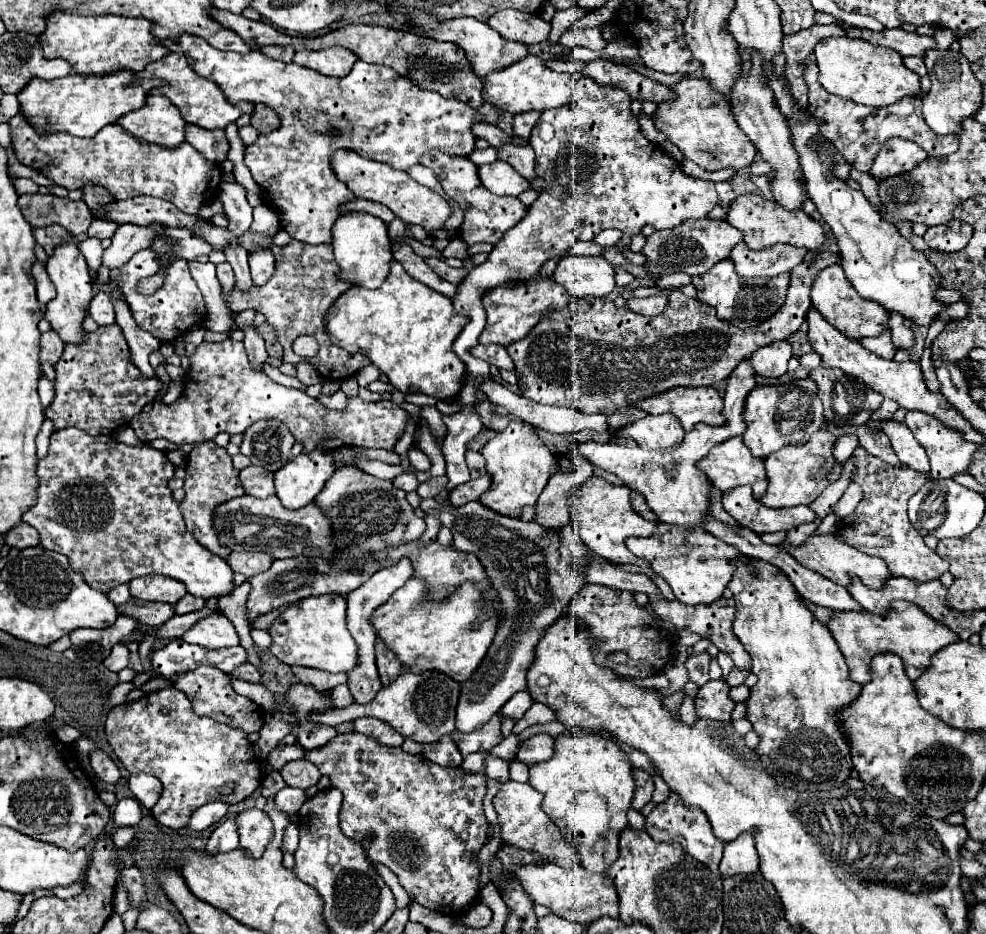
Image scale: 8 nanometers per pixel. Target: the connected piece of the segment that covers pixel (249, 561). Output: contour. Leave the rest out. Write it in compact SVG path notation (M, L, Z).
M233 552L227 558L227 564L233 568L233 572L241 572L247 578L269 570L273 564L273 556L267 552Z

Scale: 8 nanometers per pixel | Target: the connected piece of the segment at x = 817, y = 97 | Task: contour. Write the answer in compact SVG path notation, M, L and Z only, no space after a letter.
M813 52L803 60L803 78L809 88L809 108L807 110L815 116L819 124L819 134L831 140L835 148L839 150L839 154L843 154L859 172L869 172L883 142L895 136L913 140L915 144L923 146L929 152L929 156L947 156L955 152L959 146L957 138L939 138L925 124L923 112L921 112L921 98L903 98L903 102L897 102L895 106L885 106L885 108L851 104L849 100L843 100L823 90L823 86L817 80L817 62L815 62Z

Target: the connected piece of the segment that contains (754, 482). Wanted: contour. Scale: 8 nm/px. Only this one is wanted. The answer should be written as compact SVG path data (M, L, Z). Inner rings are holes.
M741 436L729 438L721 446L715 446L703 460L699 460L697 466L721 492L747 484L759 500L767 490L765 462L747 450Z

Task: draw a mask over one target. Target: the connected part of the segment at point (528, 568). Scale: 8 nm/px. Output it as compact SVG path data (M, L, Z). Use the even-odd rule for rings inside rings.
M435 498L421 500L425 514L439 514L439 520L453 534L453 546L461 552L471 552L483 564L489 582L499 596L501 620L497 636L473 672L473 676L461 684L461 698L457 706L455 730L441 736L431 744L421 744L421 754L439 766L461 766L463 756L453 742L453 734L479 730L515 692L527 688L527 670L535 660L535 646L543 638L545 630L553 626L579 590L587 584L585 570L593 562L591 550L583 544L573 524L563 528L545 528L535 520L523 522L515 516L495 514L479 500L463 506L439 504Z

